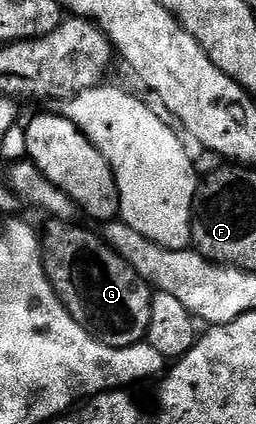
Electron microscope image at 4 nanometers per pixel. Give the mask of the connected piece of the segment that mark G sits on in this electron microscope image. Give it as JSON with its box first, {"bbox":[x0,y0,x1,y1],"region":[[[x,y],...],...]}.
{"bbox":[39,219,154,347],"region":[[[49,219],[45,232],[39,235],[41,243],[41,260],[45,266],[47,277],[61,298],[61,304],[71,313],[71,317],[94,339],[106,343],[108,347],[136,347],[146,338],[151,319],[151,301],[154,288],[131,269],[119,253],[115,253],[100,234],[80,227],[77,221],[68,219]]]}

